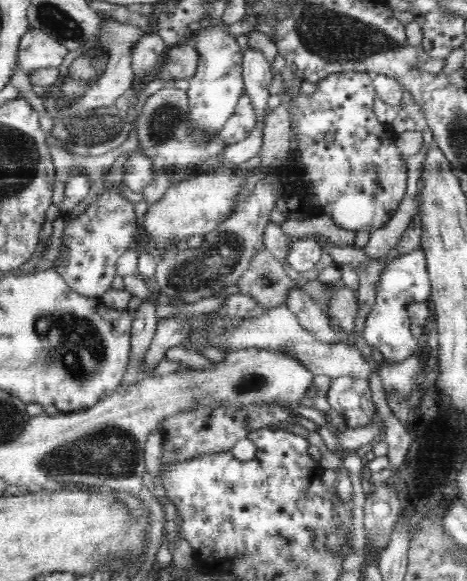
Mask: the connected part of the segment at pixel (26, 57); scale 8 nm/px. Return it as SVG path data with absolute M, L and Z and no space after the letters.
M40 29L29 30L22 35L17 51L17 63L26 74L35 69L57 68L68 49L58 40Z

